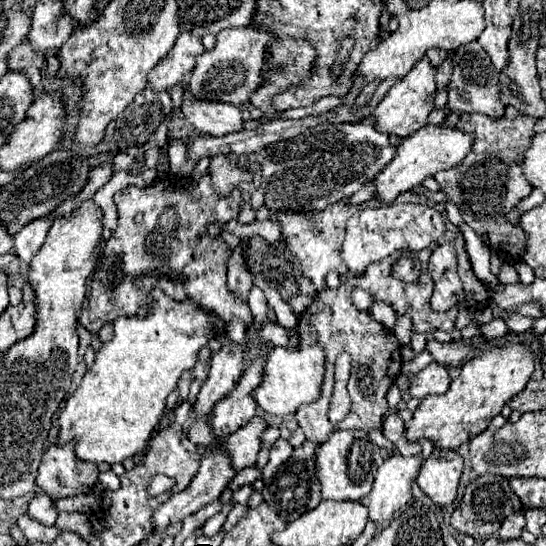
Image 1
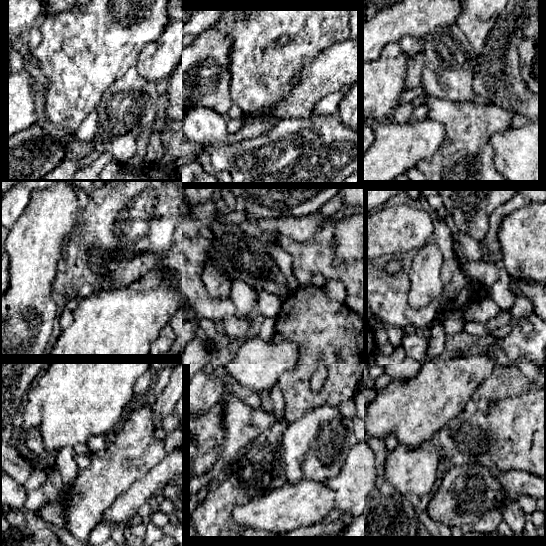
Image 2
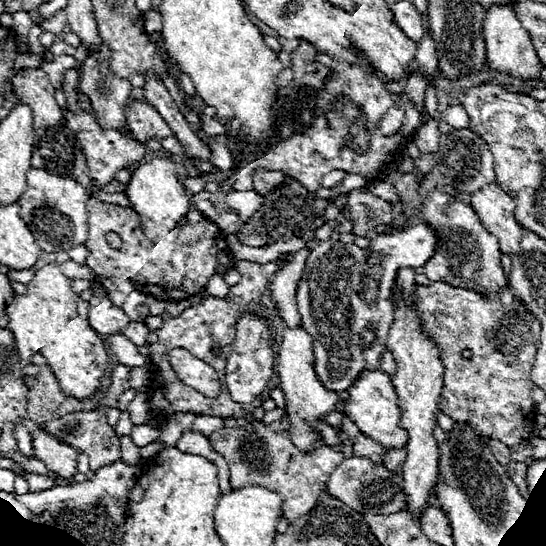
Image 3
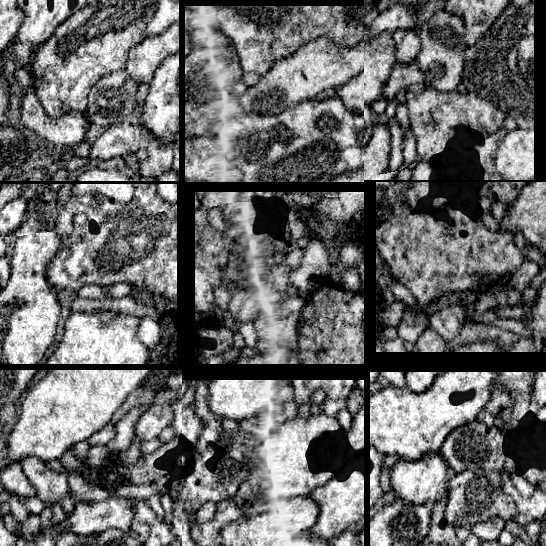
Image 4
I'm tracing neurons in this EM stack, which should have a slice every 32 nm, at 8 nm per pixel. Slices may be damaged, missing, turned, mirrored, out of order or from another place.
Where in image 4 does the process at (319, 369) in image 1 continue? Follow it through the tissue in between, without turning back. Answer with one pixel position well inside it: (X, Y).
(238, 391)

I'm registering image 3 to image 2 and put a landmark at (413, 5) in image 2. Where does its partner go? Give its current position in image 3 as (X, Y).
(432, 480)

